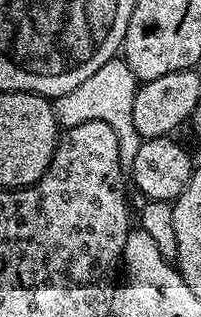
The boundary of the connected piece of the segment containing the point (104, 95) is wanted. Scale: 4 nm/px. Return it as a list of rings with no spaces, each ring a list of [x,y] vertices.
[[[115,58],[94,72],[93,76],[87,77],[78,88],[72,89],[62,97],[53,99],[52,102],[52,110],[56,119],[59,125],[65,129],[76,127],[78,124],[90,120],[109,124],[118,136],[119,163],[122,164],[122,170],[126,174],[131,173],[135,155],[143,142],[133,120],[134,96],[137,85],[138,79],[130,72],[129,66],[122,58]]]

